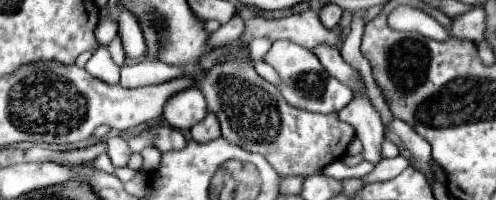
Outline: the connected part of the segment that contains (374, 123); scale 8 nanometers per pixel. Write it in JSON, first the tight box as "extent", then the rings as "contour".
{"extent":[339,87,383,165],"contour":[[[361,87],[361,91],[355,93],[349,107],[343,107],[339,111],[339,119],[355,127],[357,137],[363,143],[365,159],[377,165],[381,161],[383,123],[381,123],[381,117],[377,113],[377,109],[369,101],[369,95],[367,95],[365,87]]]}

